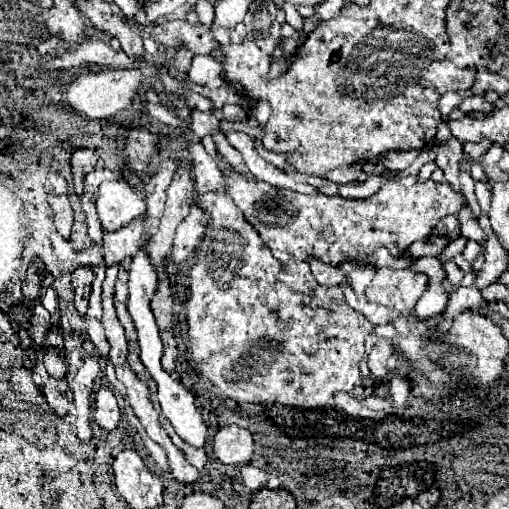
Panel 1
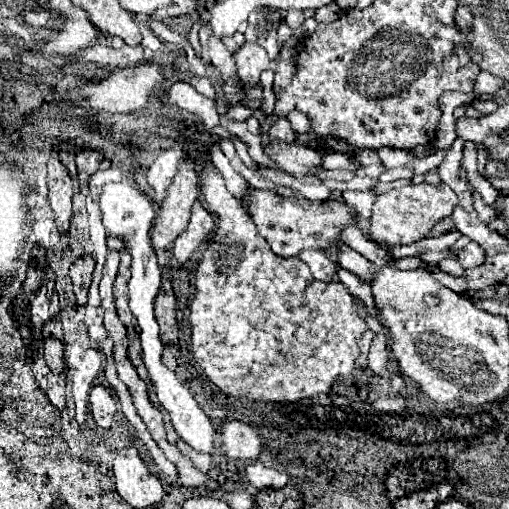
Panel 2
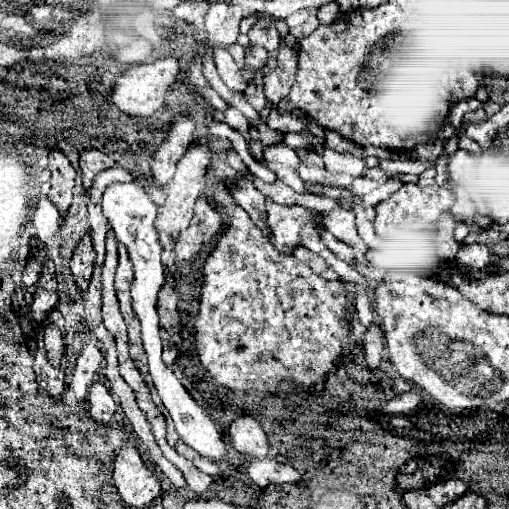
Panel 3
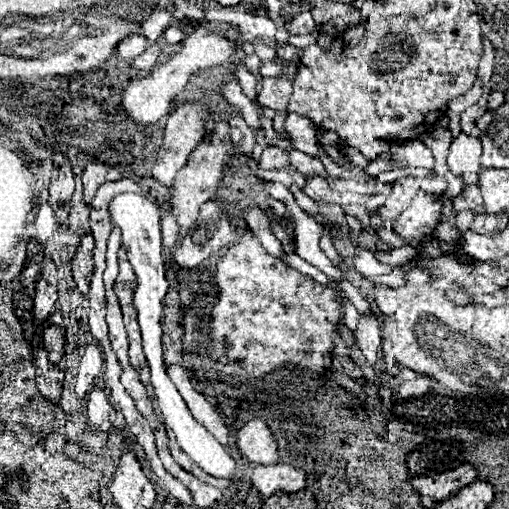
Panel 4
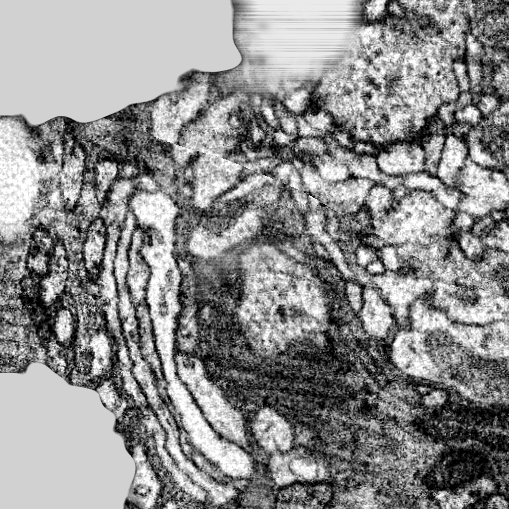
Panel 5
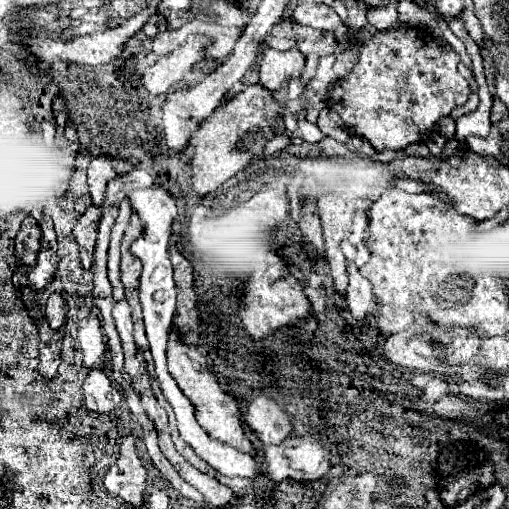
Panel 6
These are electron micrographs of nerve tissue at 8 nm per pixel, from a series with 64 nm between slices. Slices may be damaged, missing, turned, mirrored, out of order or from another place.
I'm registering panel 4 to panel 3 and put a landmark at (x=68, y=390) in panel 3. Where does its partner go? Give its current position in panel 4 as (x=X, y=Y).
(x=68, y=401)

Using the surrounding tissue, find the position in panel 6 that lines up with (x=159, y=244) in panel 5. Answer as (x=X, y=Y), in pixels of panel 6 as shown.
(x=149, y=239)

